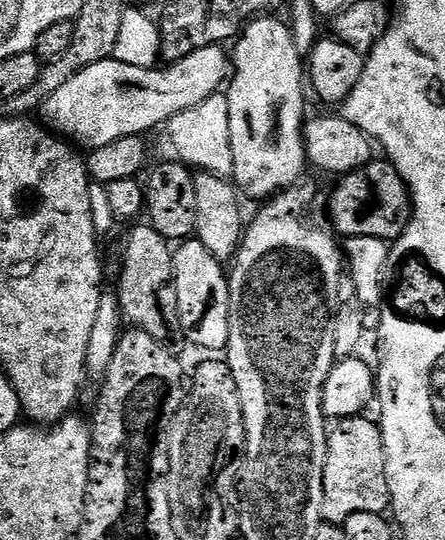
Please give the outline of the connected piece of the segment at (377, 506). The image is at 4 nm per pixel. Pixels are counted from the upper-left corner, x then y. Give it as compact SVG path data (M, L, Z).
M359 415L341 418L335 425L326 434L323 518L341 523L357 513L385 514L390 509L390 492L381 424Z

